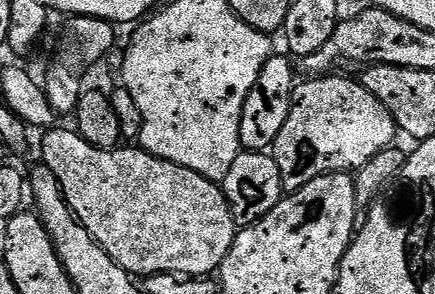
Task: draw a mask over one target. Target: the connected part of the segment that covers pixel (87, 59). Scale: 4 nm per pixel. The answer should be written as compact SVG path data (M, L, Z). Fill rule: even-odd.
M92 16L70 17L67 21L65 36L60 42L55 56L47 70L43 85L46 97L58 115L74 113L79 106L80 98L85 90L83 80L97 62L101 61L115 44L116 27L107 20Z

